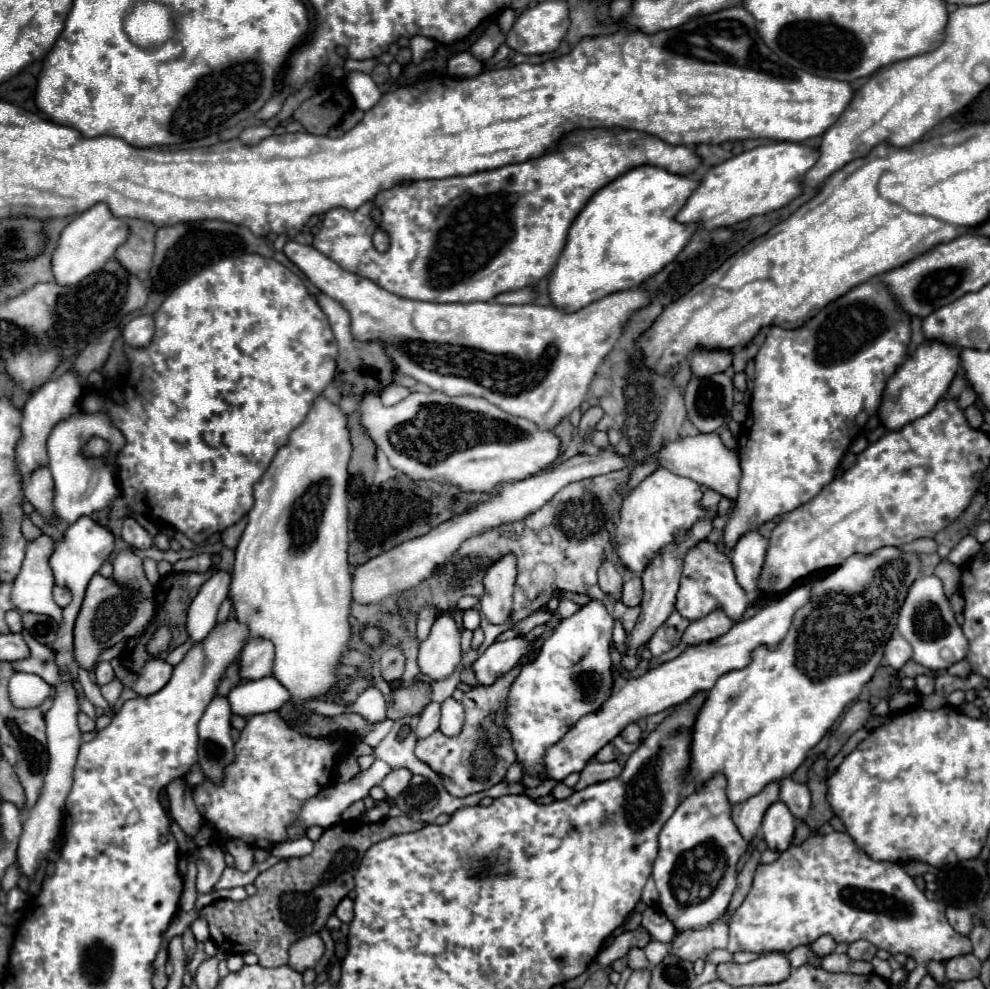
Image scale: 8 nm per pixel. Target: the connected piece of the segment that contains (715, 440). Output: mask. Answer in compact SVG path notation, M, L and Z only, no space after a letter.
M699 433L697 437L683 437L677 441L669 441L659 449L659 453L655 453L655 457L659 459L661 467L673 471L675 475L689 477L695 483L721 493L723 497L729 497L731 501L739 497L739 479L741 479L739 457L735 451L729 451L715 433L707 435Z

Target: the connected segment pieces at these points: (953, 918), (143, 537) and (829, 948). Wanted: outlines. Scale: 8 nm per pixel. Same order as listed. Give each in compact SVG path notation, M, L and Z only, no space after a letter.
M947 907L947 919L951 923L951 927L961 933L961 935L969 935L973 929L973 917L967 909L959 909L959 907Z
M127 517L127 519L123 521L121 539L123 539L131 549L149 549L149 547L153 545L151 535L149 535L133 517Z
M823 935L823 937L819 937L815 943L811 943L811 945L809 945L809 949L811 949L817 957L825 957L825 955L833 953L833 951L835 951L835 947L837 947L837 943L833 941L833 937L831 937L831 935Z

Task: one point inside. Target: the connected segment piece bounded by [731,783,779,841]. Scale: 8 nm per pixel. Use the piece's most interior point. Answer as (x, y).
(747, 816)

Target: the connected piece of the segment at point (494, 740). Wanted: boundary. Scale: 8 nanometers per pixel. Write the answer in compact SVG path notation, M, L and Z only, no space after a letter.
M529 655L529 659L523 659L511 673L501 677L493 687L479 685L465 693L463 707L467 711L467 721L457 739L449 739L441 731L435 731L429 739L417 741L417 747L415 747L417 759L427 763L441 777L443 787L453 797L467 797L471 793L491 789L505 777L507 769L515 763L513 749L509 747L511 743L509 731L505 731L505 725L503 725L503 701L509 689L509 679L513 679L513 675L517 675L521 665L529 663L531 659L533 655Z

